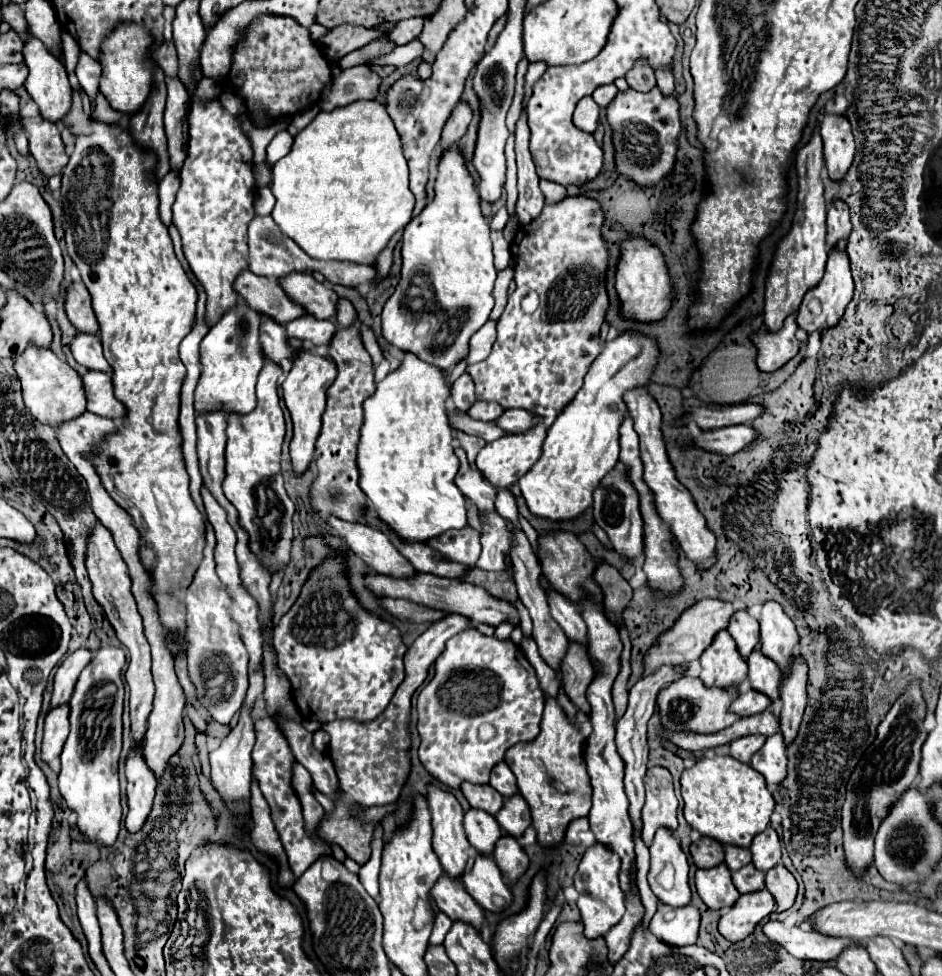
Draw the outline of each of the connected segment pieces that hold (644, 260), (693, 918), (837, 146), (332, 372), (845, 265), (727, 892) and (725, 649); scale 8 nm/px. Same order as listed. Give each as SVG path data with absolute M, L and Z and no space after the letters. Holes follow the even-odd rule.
M629 238L621 242L621 258L615 274L615 288L621 300L623 314L627 318L651 322L667 314L671 306L671 282L665 270L667 268L665 268L663 254L643 238Z
M659 902L659 908L649 924L649 932L671 946L695 944L699 930L699 910L689 904L673 908Z
M825 112L821 122L821 136L823 136L823 154L825 166L833 180L841 180L847 168L853 162L855 142L851 134L851 124L845 116Z
M299 348L293 366L283 382L283 400L287 404L287 410L291 412L293 418L293 440L291 440L291 460L295 472L303 472L311 460L313 460L313 450L315 442L321 430L321 416L325 412L325 400L327 400L327 388L333 384L337 378L337 368L335 362L317 354L311 354L307 348Z
M833 250L833 254L829 254L827 268L825 268L825 274L823 274L821 282L805 294L805 298L799 306L797 324L803 330L807 330L807 334L811 334L815 330L827 330L827 328L835 326L839 322L845 306L849 304L849 298L853 298L853 278L851 278L851 268L849 268L849 256L847 256L847 250ZM813 300L817 300L819 304L811 306Z
M719 864L709 870L697 870L695 884L701 900L711 908L719 910L723 906L733 906L739 898L737 888L731 880L731 870L725 864Z
M727 630L717 632L717 638L709 644L709 650L701 654L699 678L705 686L739 686L747 678L747 664L737 654L737 644Z

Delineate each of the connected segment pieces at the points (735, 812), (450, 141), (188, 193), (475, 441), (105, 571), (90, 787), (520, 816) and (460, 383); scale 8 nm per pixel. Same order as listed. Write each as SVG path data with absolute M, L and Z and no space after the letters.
M711 756L711 758L697 760L695 766L687 768L681 774L681 796L685 800L685 808L683 808L685 820L693 830L699 830L703 836L715 838L723 844L733 844L741 848L747 848L753 836L767 828L769 816L775 808L775 800L767 790L765 778L761 778L761 774L757 774L757 770L753 770L749 764L739 762L733 756Z
M459 100L459 102L457 102L457 106L453 108L453 112L451 112L449 120L447 120L447 122L445 122L445 126L443 126L441 146L435 150L435 158L439 158L443 150L447 150L449 146L453 146L453 144L455 144L455 142L465 134L465 130L467 130L467 126L469 126L471 118L473 118L473 112L471 112L469 102Z
M217 100L209 104L191 102L187 160L181 168L181 188L173 204L173 224L181 232L185 258L205 288L205 322L209 328L219 322L217 308L225 312L239 302L233 282L249 266L247 228L255 218L253 202L253 152L237 118L227 114Z
M455 430L455 438L459 440L461 448L467 452L467 458L469 458L469 466L475 470L473 462L475 462L475 458L477 458L479 450L485 446L485 442L481 442L481 438L477 438L477 436L471 436L471 434L459 432L459 430Z
M97 524L95 530L89 536L89 546L87 546L87 572L93 584L93 596L95 600L103 606L111 626L117 632L117 638L123 646L127 646L129 650L129 668L125 672L125 680L129 684L131 690L131 732L133 732L133 740L141 742L145 736L145 726L147 726L147 716L151 712L151 702L153 702L153 694L155 694L155 686L153 686L153 678L151 678L151 654L149 654L149 642L143 634L143 624L141 624L141 616L137 612L137 604L135 598L131 594L131 578L127 572L127 564L123 562L111 532Z
M115 646L101 648L95 658L81 672L75 692L71 696L71 732L61 752L61 772L59 772L59 790L65 798L67 806L77 812L77 826L91 842L97 844L113 844L119 826L121 826L121 804L119 804L119 778L117 778L117 762L121 754L121 712L123 712L123 680L121 670L125 666L125 652Z
M545 696L541 734L537 734L533 742L519 742L517 746L511 746L505 754L505 762L513 770L519 786L519 794L505 800L503 808L495 816L505 834L519 838L531 824L533 816L539 844L555 846L565 838L565 830L571 820L589 814L591 784L583 760L583 742L585 736L573 726L557 700Z
M463 372L461 378L457 378L453 382L451 398L453 398L455 406L461 406L461 410L467 410L467 406L471 406L475 402L475 386L467 372Z

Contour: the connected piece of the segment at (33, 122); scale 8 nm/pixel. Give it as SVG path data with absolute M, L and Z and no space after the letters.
M37 116L37 118L25 120L25 132L29 138L29 150L37 162L37 168L47 178L61 174L69 158L65 152L65 144L61 140L59 126Z

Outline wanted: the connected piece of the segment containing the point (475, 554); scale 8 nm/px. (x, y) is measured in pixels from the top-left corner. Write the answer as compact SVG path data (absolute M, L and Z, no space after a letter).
M467 524L461 530L447 530L445 534L431 538L425 544L433 550L439 550L439 554L449 562L457 562L467 568L473 568L481 552L479 538L481 534Z

